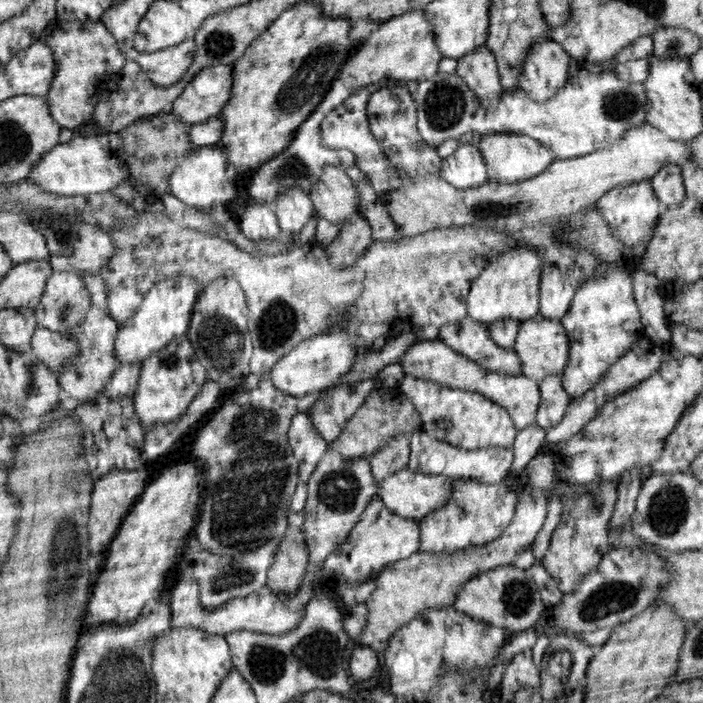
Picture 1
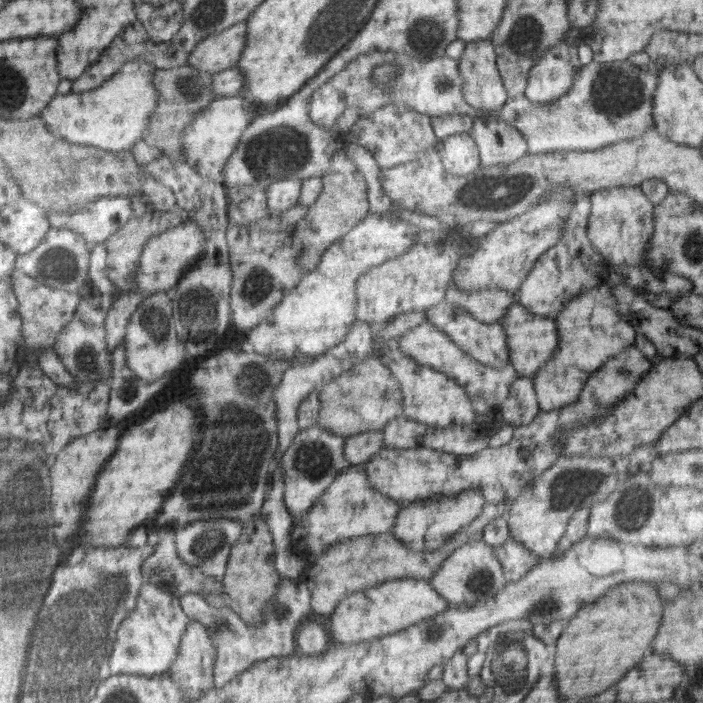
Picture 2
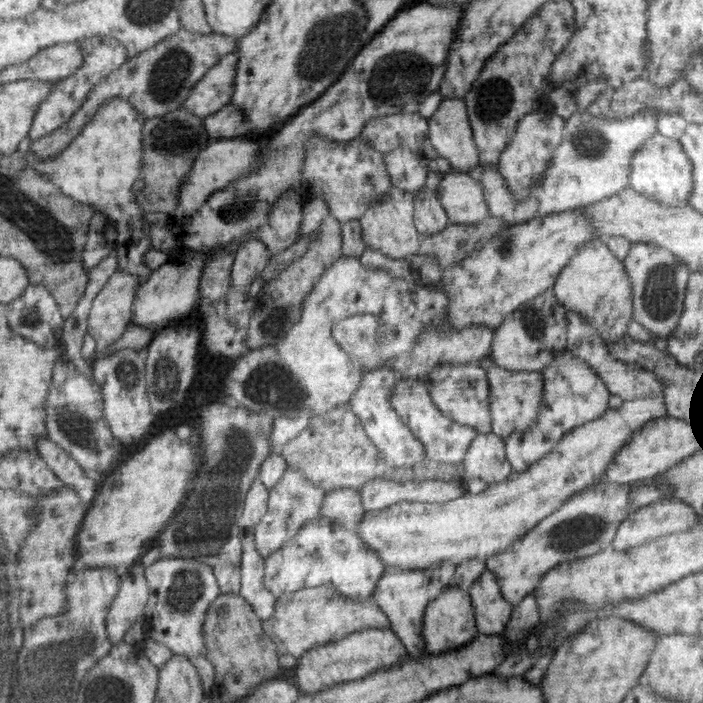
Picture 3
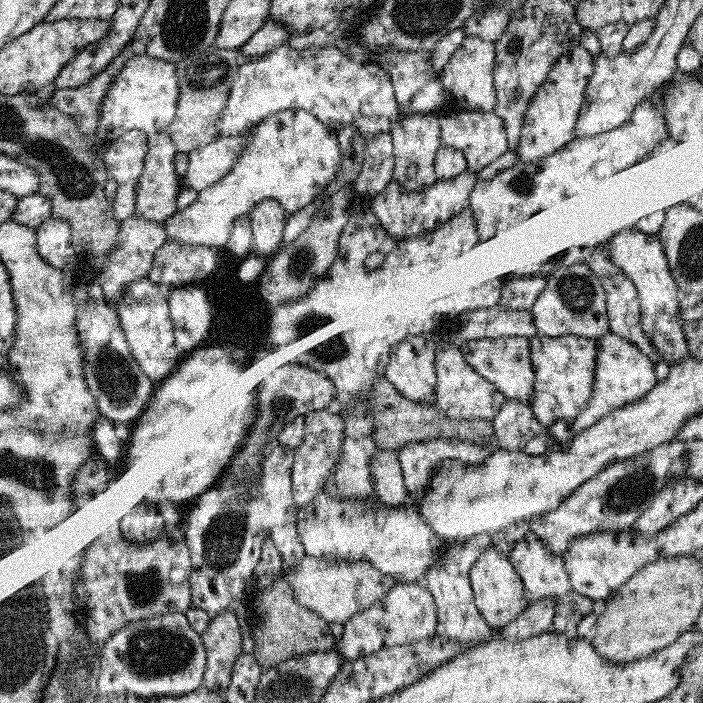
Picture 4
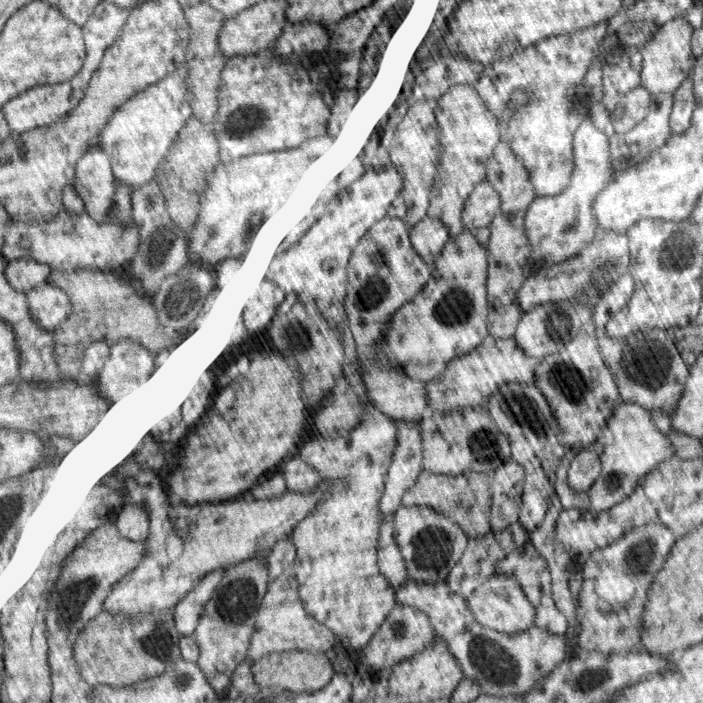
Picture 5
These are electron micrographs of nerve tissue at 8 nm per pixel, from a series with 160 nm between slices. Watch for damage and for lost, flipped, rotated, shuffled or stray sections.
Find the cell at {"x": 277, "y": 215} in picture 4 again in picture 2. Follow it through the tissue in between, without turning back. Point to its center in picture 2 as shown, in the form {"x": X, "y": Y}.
{"x": 280, "y": 195}

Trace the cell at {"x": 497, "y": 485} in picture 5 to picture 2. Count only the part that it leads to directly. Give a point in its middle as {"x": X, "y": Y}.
{"x": 520, "y": 408}

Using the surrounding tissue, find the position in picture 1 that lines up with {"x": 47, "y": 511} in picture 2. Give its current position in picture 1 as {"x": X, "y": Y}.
{"x": 83, "y": 561}

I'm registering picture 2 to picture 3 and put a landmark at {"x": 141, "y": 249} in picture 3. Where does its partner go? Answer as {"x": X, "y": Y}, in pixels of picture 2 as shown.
{"x": 170, "y": 198}

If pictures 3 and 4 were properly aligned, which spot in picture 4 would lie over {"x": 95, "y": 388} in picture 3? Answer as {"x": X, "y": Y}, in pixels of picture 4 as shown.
{"x": 111, "y": 315}

